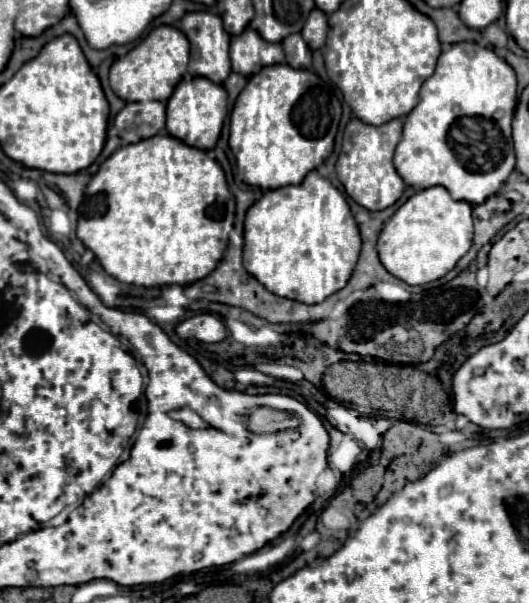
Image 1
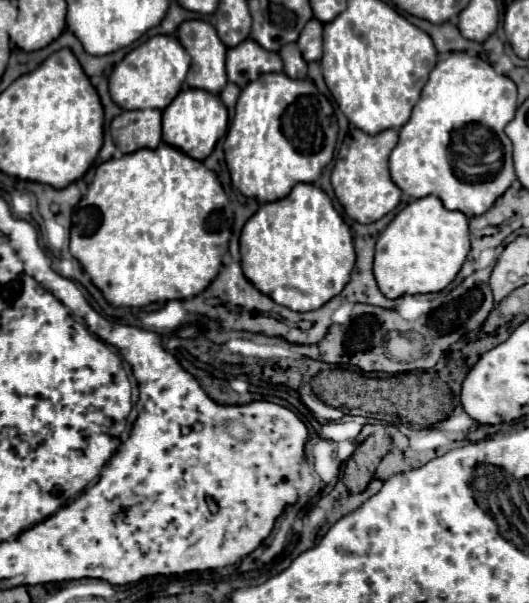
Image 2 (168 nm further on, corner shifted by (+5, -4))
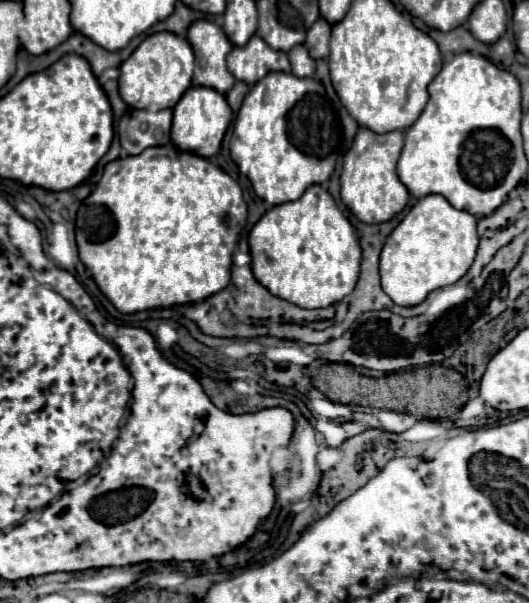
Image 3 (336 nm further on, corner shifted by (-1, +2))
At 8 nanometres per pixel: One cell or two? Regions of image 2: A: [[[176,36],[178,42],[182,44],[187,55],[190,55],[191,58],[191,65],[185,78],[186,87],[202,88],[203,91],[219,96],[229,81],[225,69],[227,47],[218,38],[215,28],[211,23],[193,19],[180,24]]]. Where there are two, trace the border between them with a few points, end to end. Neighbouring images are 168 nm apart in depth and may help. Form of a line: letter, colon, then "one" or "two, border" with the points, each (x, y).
A: one

